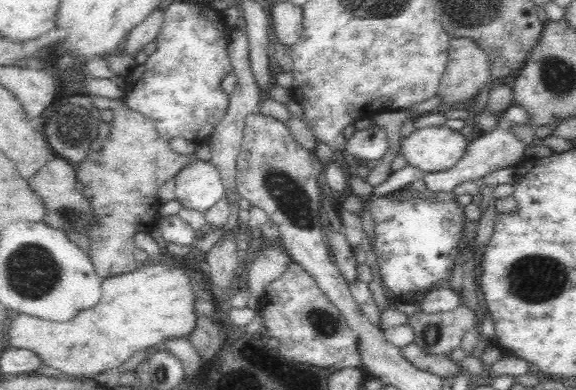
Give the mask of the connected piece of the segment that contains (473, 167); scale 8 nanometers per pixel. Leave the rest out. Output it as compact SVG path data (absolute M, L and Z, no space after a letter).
M512 105L499 114L497 126L488 133L479 133L465 148L466 152L454 168L447 171L427 172L422 176L429 192L449 192L461 184L461 182L476 182L482 180L483 176L504 168L518 169L529 154L525 152L525 143L513 135L515 124L529 124L529 115L523 107Z

